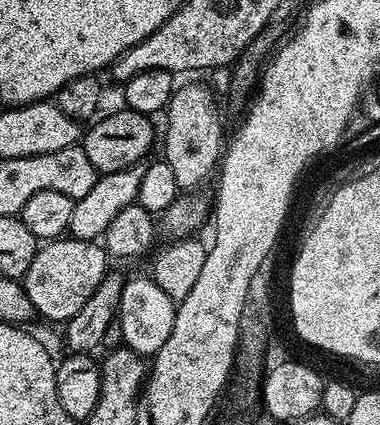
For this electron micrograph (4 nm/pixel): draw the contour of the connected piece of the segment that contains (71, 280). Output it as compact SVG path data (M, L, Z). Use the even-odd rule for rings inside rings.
M64 236L47 240L36 249L33 264L29 264L21 279L31 301L32 311L43 318L52 318L59 324L66 323L81 308L85 300L97 292L97 284L109 273L109 255L98 241Z

